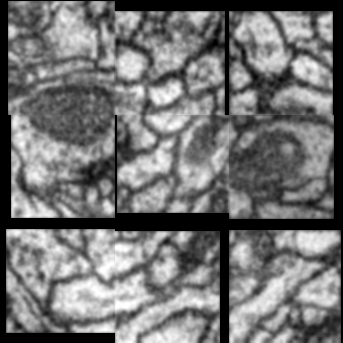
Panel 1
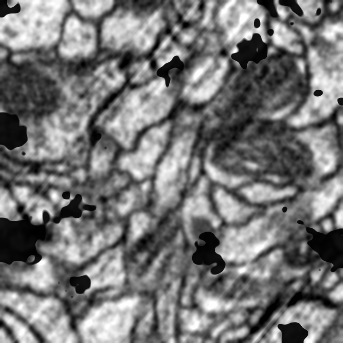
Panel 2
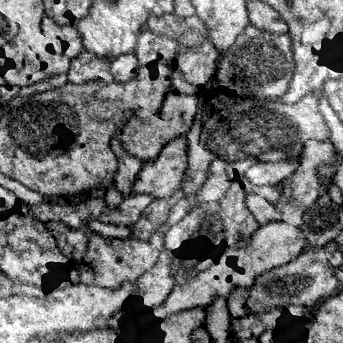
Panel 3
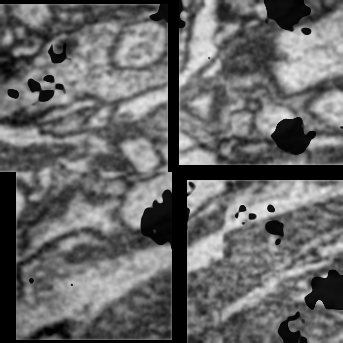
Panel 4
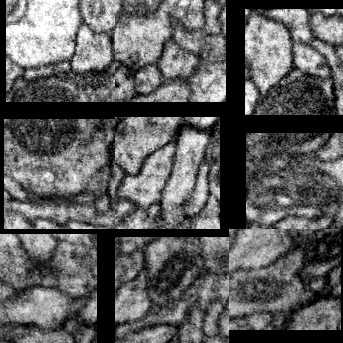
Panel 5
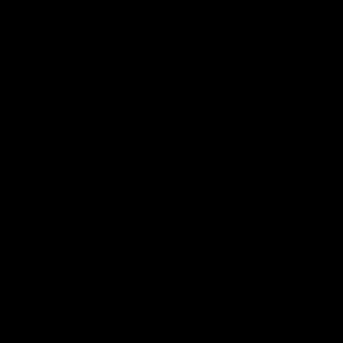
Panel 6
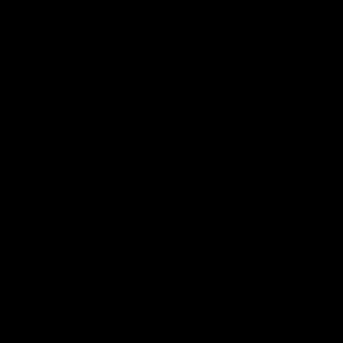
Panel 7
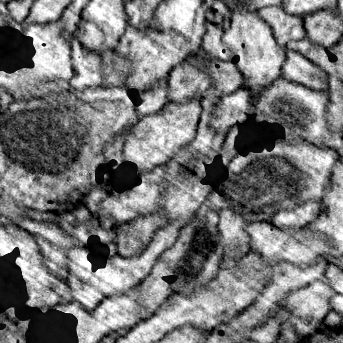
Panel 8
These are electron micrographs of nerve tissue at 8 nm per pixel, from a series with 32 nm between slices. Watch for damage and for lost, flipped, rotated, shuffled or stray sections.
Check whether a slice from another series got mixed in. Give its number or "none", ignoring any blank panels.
4

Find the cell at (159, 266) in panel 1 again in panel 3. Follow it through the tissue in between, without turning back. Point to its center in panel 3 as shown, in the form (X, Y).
(154, 287)

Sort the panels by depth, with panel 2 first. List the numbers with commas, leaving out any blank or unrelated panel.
2, 5, 3, 8, 1

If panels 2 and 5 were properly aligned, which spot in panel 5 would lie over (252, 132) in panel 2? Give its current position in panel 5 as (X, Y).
(282, 166)

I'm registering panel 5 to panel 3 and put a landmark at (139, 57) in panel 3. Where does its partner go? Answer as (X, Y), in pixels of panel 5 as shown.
(163, 69)

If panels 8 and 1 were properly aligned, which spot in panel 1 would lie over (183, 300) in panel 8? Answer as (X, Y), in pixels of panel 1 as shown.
(185, 287)

